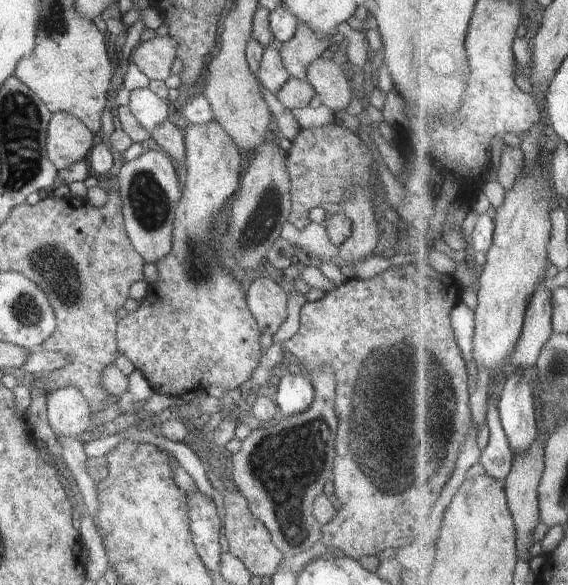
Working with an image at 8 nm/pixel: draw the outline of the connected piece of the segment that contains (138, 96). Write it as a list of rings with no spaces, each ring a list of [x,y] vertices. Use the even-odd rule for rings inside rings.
[[[149,87],[131,90],[129,108],[136,120],[152,134],[156,126],[168,120],[167,101],[156,96]]]

